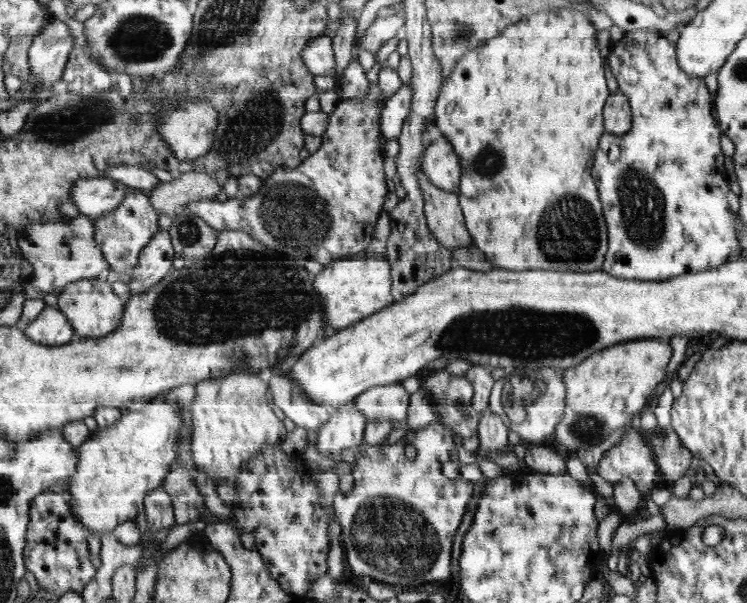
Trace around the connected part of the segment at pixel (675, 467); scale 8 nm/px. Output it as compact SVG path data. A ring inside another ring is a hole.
M671 428L665 434L657 434L657 438L653 440L653 450L659 462L659 470L667 482L675 482L685 476L693 454L679 442L677 434Z

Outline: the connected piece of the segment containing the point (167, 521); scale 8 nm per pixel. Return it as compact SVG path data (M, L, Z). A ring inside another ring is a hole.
M153 490L147 496L147 520L151 524L151 530L157 532L161 528L175 528L177 526L177 514L175 514L175 504L173 496L167 490Z

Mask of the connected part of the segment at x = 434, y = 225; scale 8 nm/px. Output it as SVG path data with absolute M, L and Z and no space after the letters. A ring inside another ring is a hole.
M423 160L419 162L419 180L423 190L423 200L427 208L429 230L437 236L439 244L447 250L467 248L471 244L471 236L467 232L463 210L459 204L459 196L453 192L445 192L439 188L423 170Z

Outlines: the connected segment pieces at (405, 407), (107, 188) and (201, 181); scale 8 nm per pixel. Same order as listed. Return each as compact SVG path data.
M391 384L391 386L373 386L365 394L361 394L355 404L363 410L371 420L389 420L389 422L403 422L409 420L411 414L411 396L405 386Z
M85 178L79 180L69 196L81 216L99 220L115 212L127 196L127 186L113 178Z
M181 174L179 180L161 184L155 192L149 192L151 204L157 212L173 216L175 208L185 208L185 204L217 200L217 194L223 194L223 186L215 180L213 174Z

